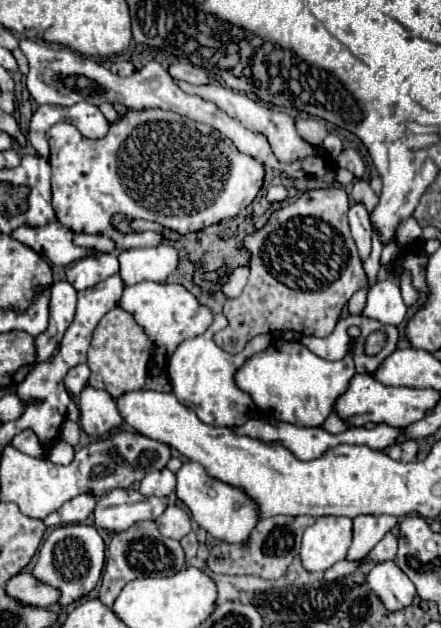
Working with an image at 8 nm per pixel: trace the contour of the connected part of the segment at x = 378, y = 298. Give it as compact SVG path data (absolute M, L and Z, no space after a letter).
M394 278L376 282L374 288L368 292L368 302L364 308L364 316L374 318L382 324L394 324L398 326L400 322L406 320L406 304L400 294L400 286Z

